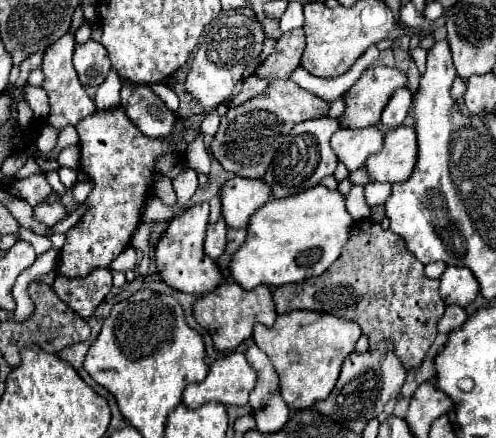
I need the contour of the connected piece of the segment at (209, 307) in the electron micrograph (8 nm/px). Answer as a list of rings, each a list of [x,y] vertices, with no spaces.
[[[230,280],[222,282],[216,290],[208,294],[200,294],[192,306],[192,314],[196,322],[210,332],[214,348],[218,352],[234,350],[238,344],[248,340],[252,336],[252,328],[256,322],[272,326],[276,320],[274,298],[268,286],[258,286],[254,290],[242,290],[236,282],[230,282]]]

